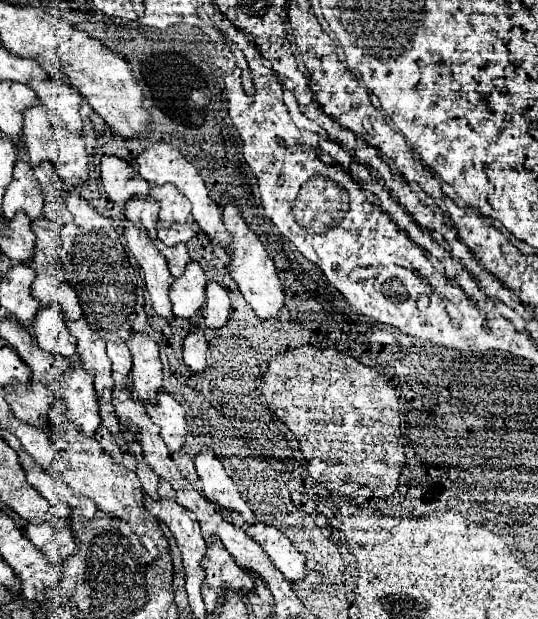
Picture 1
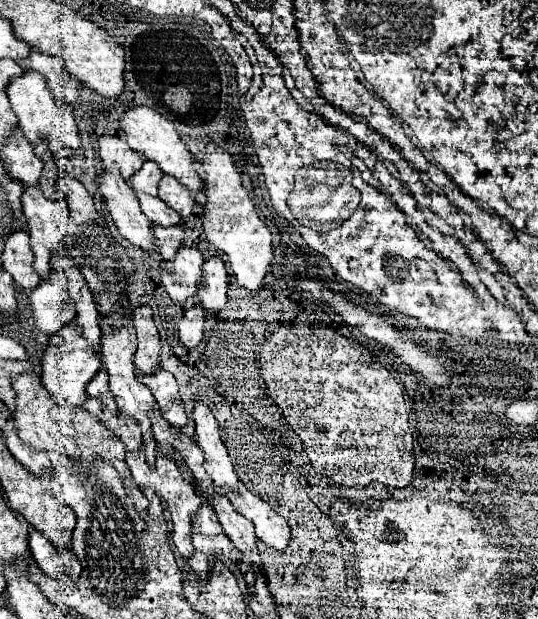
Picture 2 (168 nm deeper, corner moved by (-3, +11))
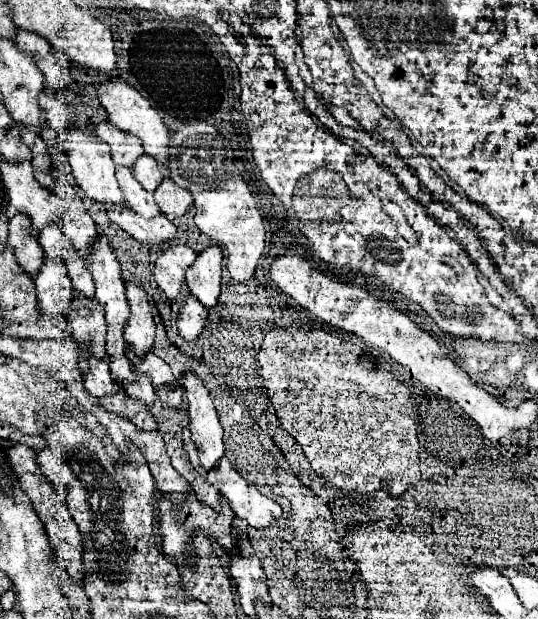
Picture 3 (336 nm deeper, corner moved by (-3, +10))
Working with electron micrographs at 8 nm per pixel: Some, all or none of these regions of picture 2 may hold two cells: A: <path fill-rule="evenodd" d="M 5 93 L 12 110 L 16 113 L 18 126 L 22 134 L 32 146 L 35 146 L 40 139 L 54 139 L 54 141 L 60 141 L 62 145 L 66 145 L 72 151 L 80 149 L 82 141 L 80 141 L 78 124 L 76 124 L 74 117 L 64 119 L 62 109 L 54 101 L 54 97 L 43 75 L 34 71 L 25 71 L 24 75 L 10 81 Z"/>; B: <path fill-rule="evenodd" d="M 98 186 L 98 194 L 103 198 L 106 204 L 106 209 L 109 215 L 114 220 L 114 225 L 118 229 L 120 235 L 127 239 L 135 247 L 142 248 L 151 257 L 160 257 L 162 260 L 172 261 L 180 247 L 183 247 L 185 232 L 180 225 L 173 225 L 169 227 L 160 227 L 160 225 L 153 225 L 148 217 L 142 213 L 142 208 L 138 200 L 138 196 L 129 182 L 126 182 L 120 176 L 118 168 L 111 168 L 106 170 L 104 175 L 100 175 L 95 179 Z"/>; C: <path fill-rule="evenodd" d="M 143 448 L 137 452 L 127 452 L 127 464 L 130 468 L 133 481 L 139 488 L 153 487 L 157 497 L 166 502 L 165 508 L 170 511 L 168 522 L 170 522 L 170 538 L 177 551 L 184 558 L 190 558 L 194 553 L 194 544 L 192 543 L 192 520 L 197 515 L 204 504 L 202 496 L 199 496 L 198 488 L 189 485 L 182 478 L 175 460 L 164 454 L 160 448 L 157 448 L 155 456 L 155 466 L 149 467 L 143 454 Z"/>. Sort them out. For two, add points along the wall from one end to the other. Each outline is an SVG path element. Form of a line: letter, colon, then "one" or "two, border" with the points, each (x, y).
A: one
B: two, border (153, 225), (152, 235), (155, 238), (159, 256)
C: one

